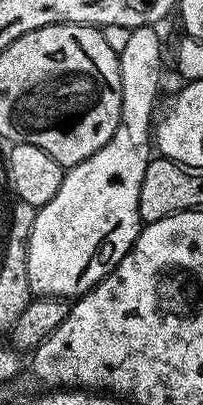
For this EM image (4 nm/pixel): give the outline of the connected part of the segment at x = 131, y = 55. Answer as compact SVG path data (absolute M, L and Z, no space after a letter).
M146 25L128 32L126 46L119 52L121 119L117 131L101 151L70 166L61 187L57 187L57 195L38 206L27 243L27 274L35 297L82 297L115 270L137 239L141 228L141 179L145 179L145 167L153 156L155 104L163 81L159 31Z

